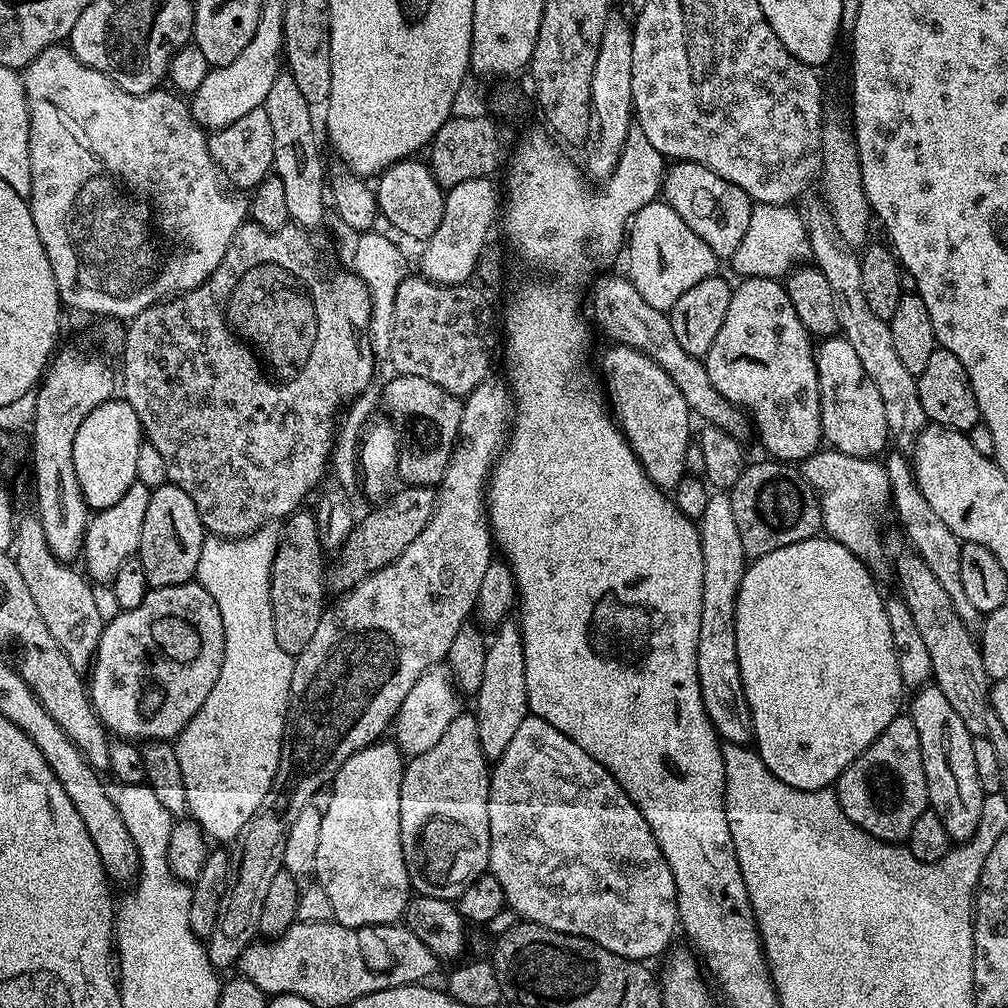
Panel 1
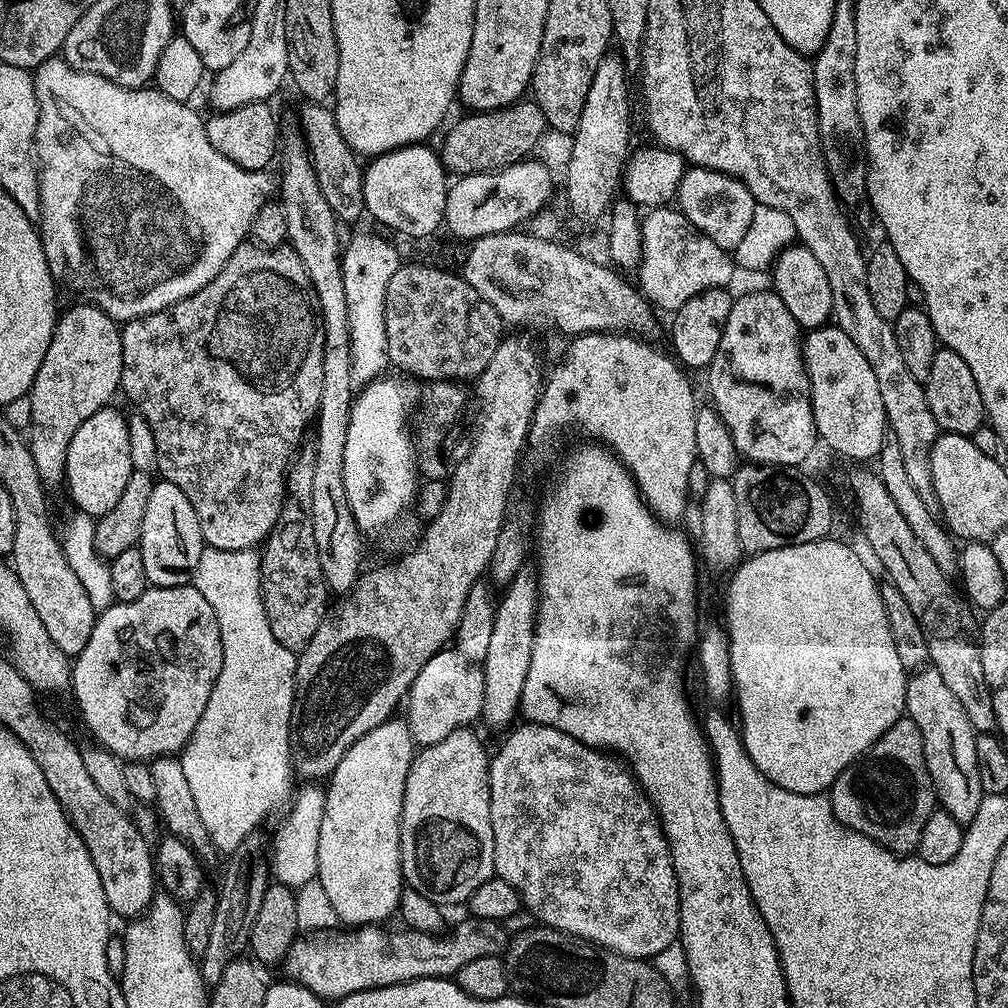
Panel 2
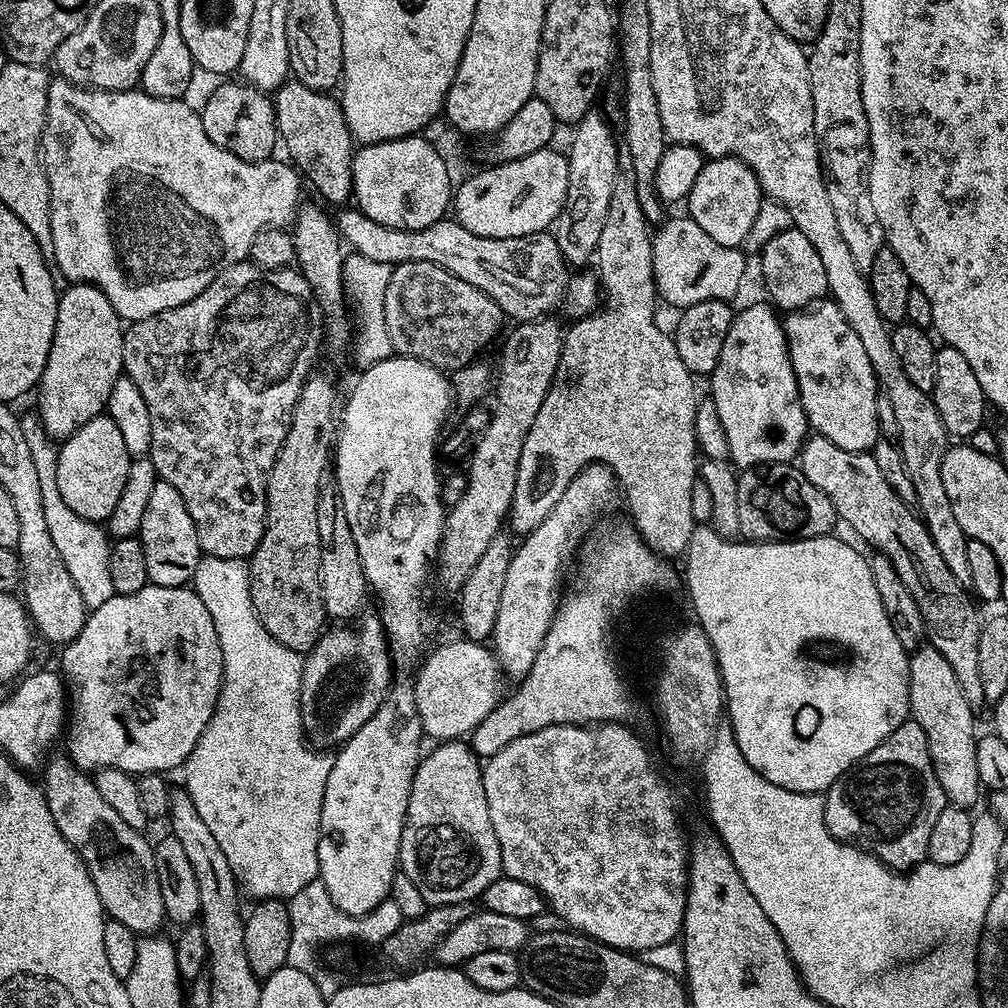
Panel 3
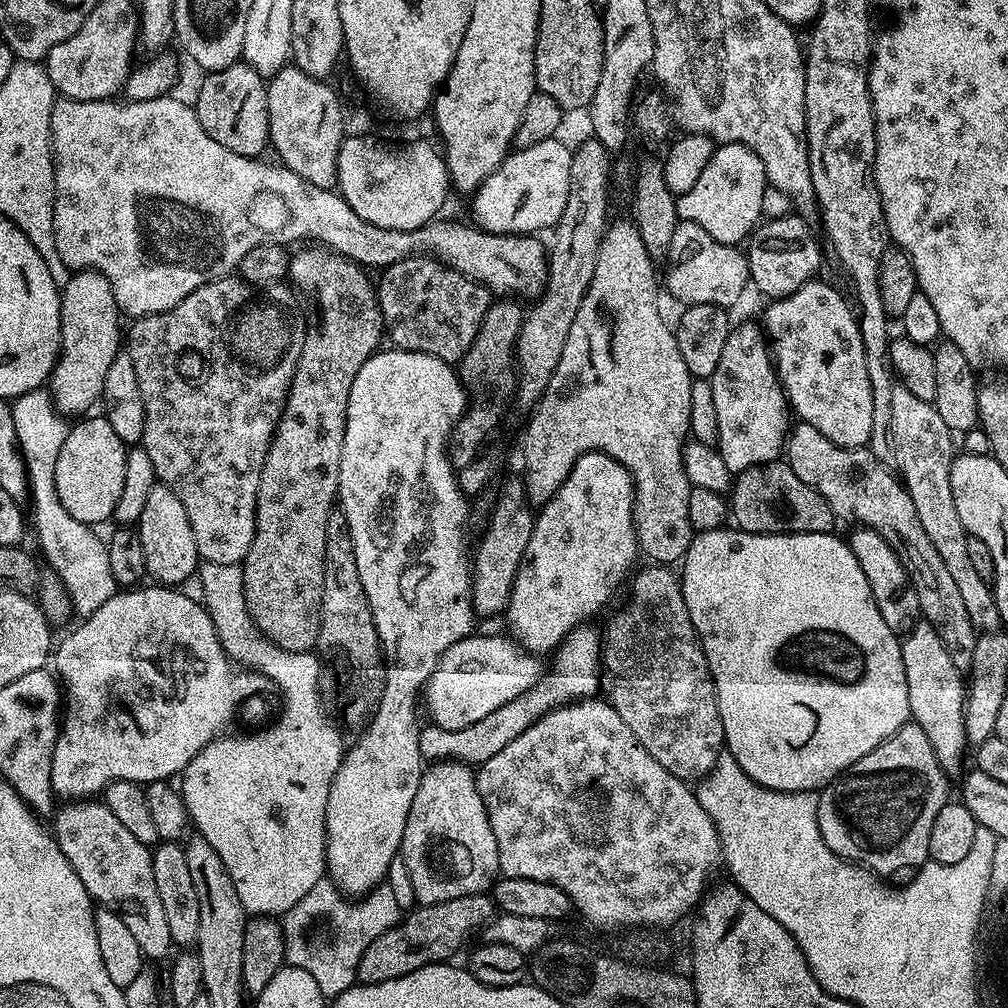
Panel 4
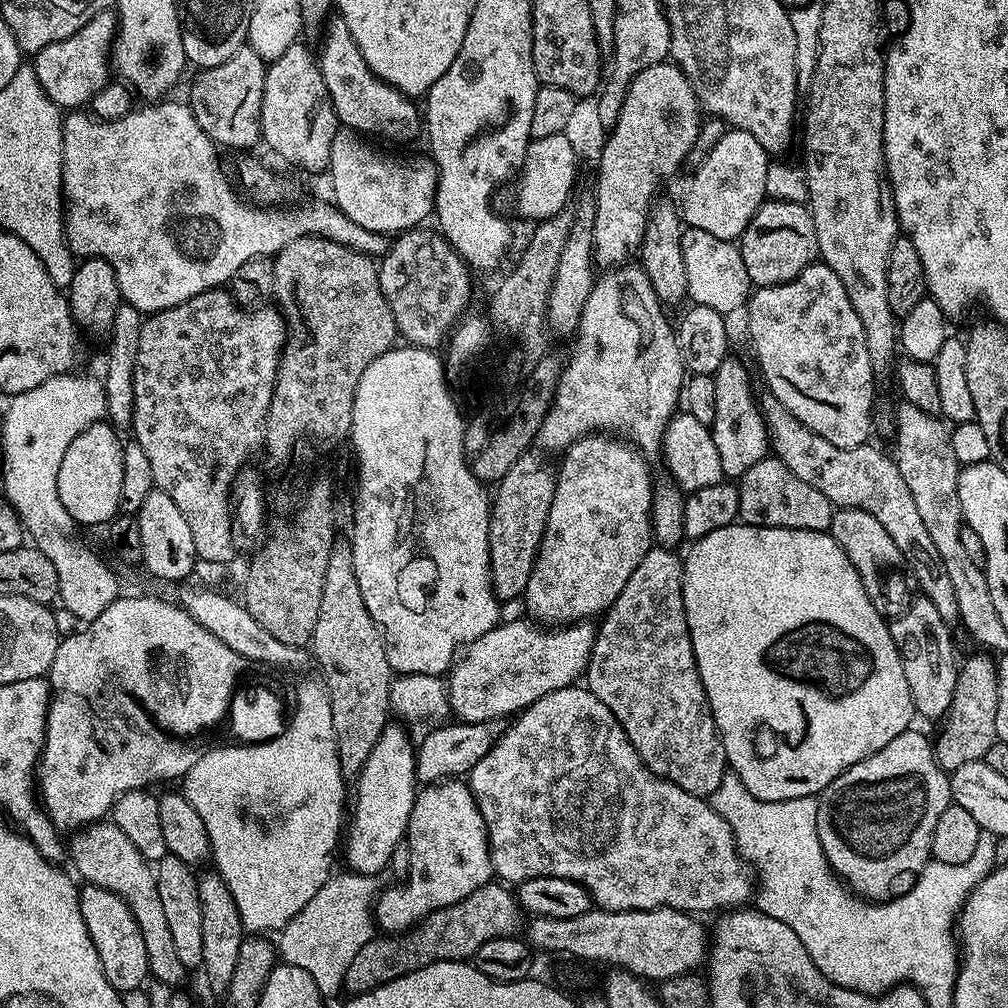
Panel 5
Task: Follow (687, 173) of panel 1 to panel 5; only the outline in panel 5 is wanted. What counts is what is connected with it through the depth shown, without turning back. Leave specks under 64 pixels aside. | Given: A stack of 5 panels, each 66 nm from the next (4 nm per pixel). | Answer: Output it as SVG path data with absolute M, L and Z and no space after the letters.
M732 128L725 131L722 138L709 152L703 153L700 165L696 168L696 173L692 176L692 181L688 184L688 189L684 192L684 204L682 203L682 219L690 228L706 230L706 234L714 234L714 238L723 240L739 241L740 236L746 230L750 218L760 209L766 197L766 170L770 163L770 154L754 138L754 134L746 134L740 128Z

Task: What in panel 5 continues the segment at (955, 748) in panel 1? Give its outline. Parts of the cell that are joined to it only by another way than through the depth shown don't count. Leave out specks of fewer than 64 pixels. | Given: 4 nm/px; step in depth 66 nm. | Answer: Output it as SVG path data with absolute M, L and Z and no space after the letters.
M923 594L917 595L917 600L896 621L893 619L888 629L896 643L902 670L906 674L906 686L910 686L910 698L917 713L928 720L939 721L947 717L958 671L958 659L952 649L953 629L944 621L942 614L938 614L934 602Z

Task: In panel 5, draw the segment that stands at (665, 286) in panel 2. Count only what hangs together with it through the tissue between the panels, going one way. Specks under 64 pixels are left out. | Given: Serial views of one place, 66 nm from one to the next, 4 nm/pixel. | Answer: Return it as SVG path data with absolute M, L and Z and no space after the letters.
M685 227L682 262L686 262L686 286L692 304L710 306L710 310L725 314L747 305L754 285L750 274L746 274L746 262L742 262L740 249L733 241L714 238L714 234L706 234L706 230Z

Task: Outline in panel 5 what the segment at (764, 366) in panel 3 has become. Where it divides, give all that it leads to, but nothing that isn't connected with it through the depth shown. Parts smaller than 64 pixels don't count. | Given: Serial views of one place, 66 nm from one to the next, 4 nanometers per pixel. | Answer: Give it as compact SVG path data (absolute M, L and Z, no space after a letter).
M735 358L724 360L715 377L714 422L710 425L714 446L718 446L718 458L722 461L725 477L739 478L754 466L754 462L769 455L768 427L760 412L757 393L752 393L752 380Z

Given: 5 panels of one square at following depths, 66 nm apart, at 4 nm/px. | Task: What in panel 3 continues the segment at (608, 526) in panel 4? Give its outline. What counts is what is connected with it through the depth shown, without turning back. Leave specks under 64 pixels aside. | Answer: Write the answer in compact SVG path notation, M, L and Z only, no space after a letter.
M585 464L574 482L566 486L554 510L546 514L542 526L535 528L515 545L510 566L506 570L506 586L502 589L498 605L498 622L494 622L490 637L501 673L509 681L523 680L530 666L534 666L534 658L538 658L538 650L542 650L542 642L562 599L561 593L556 591L564 580L564 560L571 558L576 543L595 526L600 512L611 510L616 496L618 500L617 488L618 481L612 469L604 464Z

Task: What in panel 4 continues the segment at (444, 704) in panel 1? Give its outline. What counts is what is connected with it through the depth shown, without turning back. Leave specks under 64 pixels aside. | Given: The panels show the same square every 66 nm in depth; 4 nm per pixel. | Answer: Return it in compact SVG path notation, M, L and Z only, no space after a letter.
M473 634L454 642L438 662L434 674L422 692L422 700L428 703L431 723L446 730L462 730L474 726L486 714L494 714L498 706L514 702L526 690L540 681L541 657L527 652L515 640L504 636L479 636Z

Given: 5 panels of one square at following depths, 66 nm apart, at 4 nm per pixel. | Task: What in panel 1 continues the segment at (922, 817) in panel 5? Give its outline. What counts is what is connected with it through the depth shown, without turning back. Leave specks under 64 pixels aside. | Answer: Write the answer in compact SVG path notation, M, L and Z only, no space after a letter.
M911 715L896 716L894 722L890 722L890 726L886 726L886 730L878 734L874 743L836 779L834 791L846 818L866 830L866 834L889 842L907 841L916 819L930 808L926 770L922 766L922 742L918 738L918 730L914 727Z

